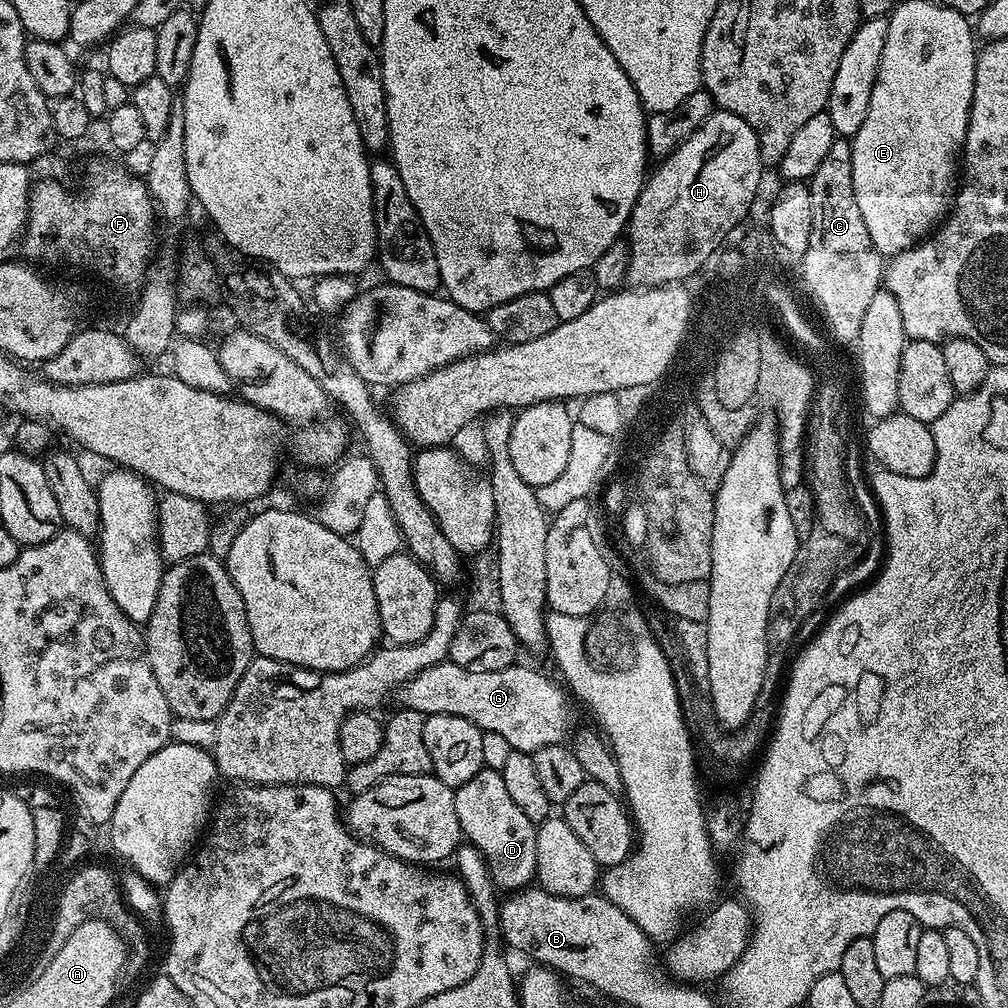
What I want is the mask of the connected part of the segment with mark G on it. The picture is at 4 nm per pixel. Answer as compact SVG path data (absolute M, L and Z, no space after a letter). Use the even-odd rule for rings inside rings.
M451 662L435 664L410 678L398 689L400 708L418 710L424 716L434 714L458 714L458 718L466 718L480 727L481 732L497 732L510 742L517 752L536 752L542 746L554 746L565 743L569 739L568 727L572 724L572 712L568 709L570 696L559 683L555 684L548 676L535 672L532 668L523 668L517 662L501 672L475 672L462 670L462 666Z

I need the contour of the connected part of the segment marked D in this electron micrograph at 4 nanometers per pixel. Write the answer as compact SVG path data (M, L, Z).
M483 767L455 793L454 810L458 810L463 839L483 854L497 889L505 888L505 893L511 894L529 887L535 881L538 866L537 825L510 798L502 774Z

